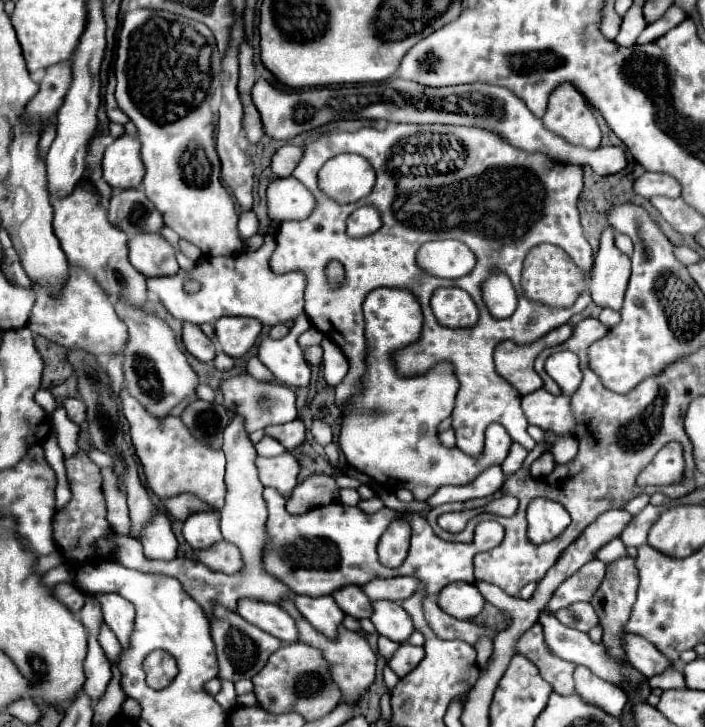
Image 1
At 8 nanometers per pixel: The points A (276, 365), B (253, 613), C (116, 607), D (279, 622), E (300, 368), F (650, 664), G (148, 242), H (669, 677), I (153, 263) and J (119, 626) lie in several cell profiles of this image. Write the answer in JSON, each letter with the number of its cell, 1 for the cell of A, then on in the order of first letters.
{"A":1,"B":2,"C":3,"D":2,"E":1,"F":4,"G":5,"H":6,"I":5,"J":3}

